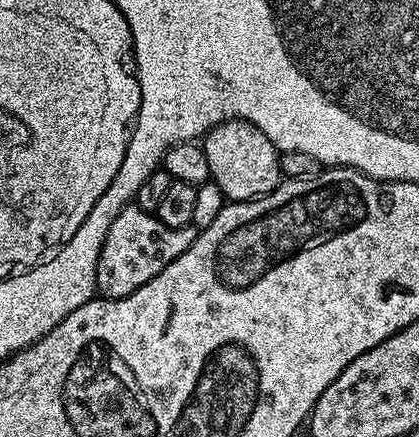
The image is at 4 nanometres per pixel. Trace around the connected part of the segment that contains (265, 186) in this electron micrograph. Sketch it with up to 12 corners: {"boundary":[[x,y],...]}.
{"boundary":[[248,121],[201,141],[228,202],[281,183],[279,150]]}

